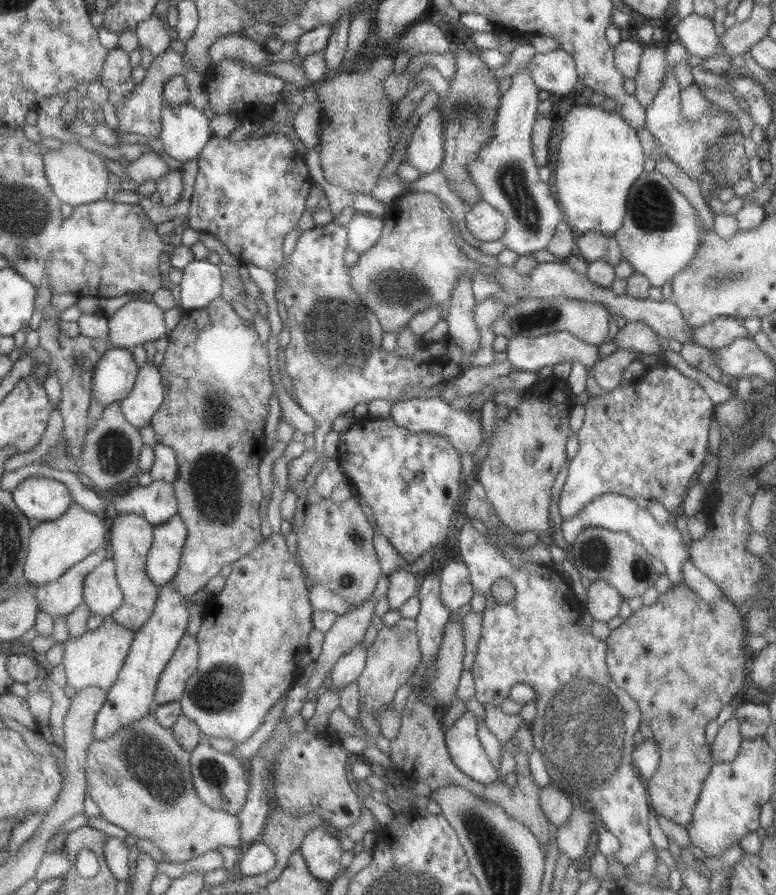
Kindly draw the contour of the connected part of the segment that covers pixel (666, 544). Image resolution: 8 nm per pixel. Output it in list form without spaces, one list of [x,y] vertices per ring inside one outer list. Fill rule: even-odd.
[[[604,494],[594,498],[594,501],[586,505],[574,518],[562,520],[560,530],[562,530],[564,540],[569,546],[574,544],[582,530],[590,527],[604,528],[611,532],[624,532],[638,544],[641,544],[649,552],[652,559],[657,558],[662,561],[662,564],[666,567],[665,575],[670,579],[672,587],[676,587],[683,582],[682,565],[685,560],[690,558],[690,553],[682,539],[682,534],[679,534],[679,530],[672,520],[661,526],[651,516],[650,512],[639,508],[634,499],[616,494]]]

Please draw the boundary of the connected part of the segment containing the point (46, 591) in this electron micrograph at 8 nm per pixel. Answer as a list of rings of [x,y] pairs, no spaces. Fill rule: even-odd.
[[[109,545],[85,558],[81,563],[75,564],[61,580],[40,587],[37,591],[38,606],[56,620],[72,615],[78,607],[85,604],[86,580],[89,574],[110,558]]]

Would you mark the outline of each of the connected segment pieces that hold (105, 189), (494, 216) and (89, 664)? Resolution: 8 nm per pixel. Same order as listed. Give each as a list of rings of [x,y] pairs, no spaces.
[[[62,143],[58,150],[50,149],[45,152],[45,163],[50,184],[57,193],[63,204],[70,203],[78,208],[90,203],[106,199],[113,192],[110,186],[110,168],[106,166],[105,157],[98,155],[90,149],[82,147],[82,144]]]
[[[482,200],[469,207],[468,229],[472,236],[482,242],[501,240],[506,230],[507,218],[493,206]]]
[[[112,618],[105,619],[101,627],[87,632],[80,638],[69,637],[62,643],[66,647],[64,665],[69,686],[78,692],[91,686],[110,690],[120,678],[136,637],[136,631],[124,627],[123,624],[117,623],[117,620]]]

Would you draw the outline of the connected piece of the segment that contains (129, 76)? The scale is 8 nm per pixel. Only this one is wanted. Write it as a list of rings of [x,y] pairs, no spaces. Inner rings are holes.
[[[120,48],[112,49],[101,80],[110,89],[110,104],[118,109],[118,105],[122,105],[123,100],[133,96],[138,86],[134,80],[131,54]]]

